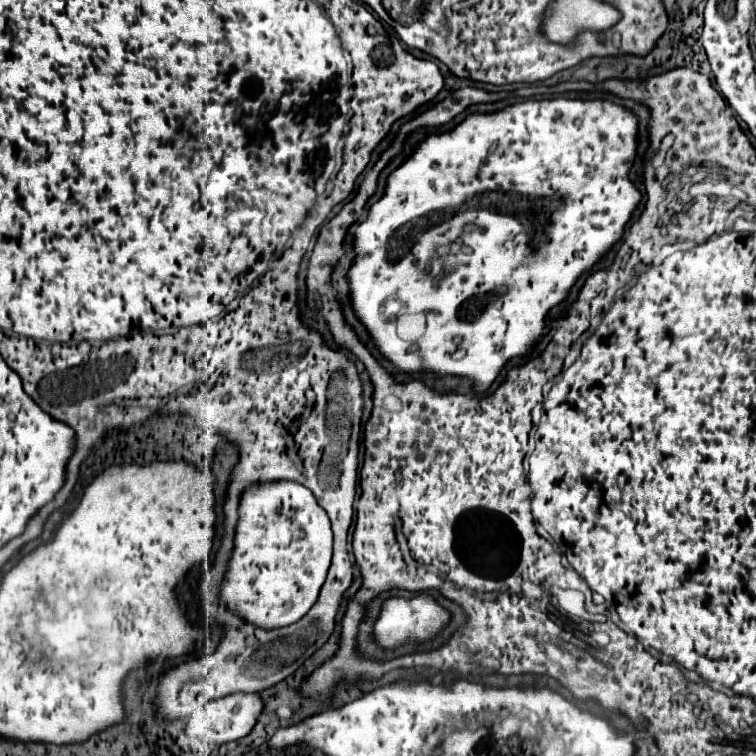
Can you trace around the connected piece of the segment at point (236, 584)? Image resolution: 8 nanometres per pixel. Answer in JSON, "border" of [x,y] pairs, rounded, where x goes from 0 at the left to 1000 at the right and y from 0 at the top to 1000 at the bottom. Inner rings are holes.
{"border":[[[388,636],[332,642],[316,668],[311,726],[292,774],[300,806],[348,832],[396,821],[419,795],[438,747],[440,705],[414,652]]]}

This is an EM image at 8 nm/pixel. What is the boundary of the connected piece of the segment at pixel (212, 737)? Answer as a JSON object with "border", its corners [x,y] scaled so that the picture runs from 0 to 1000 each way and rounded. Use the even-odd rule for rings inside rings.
{"border":[[[311,917],[311,919],[300,919],[295,925],[284,925],[279,930],[274,930],[269,938],[258,940],[245,962],[245,970],[255,978],[269,978],[271,983],[300,983],[300,980],[311,980],[319,978],[324,972],[332,970],[332,964],[337,962],[337,956],[343,954],[343,946],[351,935],[351,927],[343,917]]]}

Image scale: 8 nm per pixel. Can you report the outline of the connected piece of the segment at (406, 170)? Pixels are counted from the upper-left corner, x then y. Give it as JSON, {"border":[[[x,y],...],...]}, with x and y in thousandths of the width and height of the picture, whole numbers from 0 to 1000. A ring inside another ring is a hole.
{"border":[[[795,126],[775,132],[696,131],[655,152],[623,152],[594,176],[567,179],[546,202],[546,208],[541,208],[525,226],[520,226],[520,231],[512,239],[509,258],[491,274],[485,292],[480,298],[467,300],[472,340],[467,345],[467,353],[462,356],[464,398],[470,414],[478,419],[501,464],[533,491],[573,491],[578,496],[607,496],[628,504],[626,515],[631,520],[642,517],[655,504],[671,475],[681,470],[694,470],[705,459],[705,454],[724,440],[721,419],[726,409],[739,403],[750,393],[753,382],[761,377],[766,364],[782,356],[782,351],[787,351],[808,329],[808,324],[821,316],[824,300],[835,290],[835,282],[840,279],[848,263],[848,255],[832,239],[835,216],[827,216],[840,210],[841,197],[843,155],[827,142]],[[618,298],[626,298],[628,303],[618,306]],[[554,414],[560,414],[565,425],[560,443],[530,446],[525,440],[528,419]]]}

